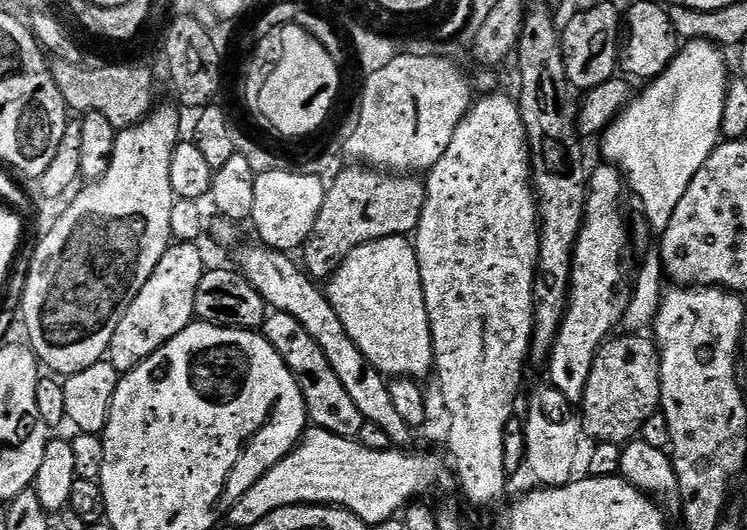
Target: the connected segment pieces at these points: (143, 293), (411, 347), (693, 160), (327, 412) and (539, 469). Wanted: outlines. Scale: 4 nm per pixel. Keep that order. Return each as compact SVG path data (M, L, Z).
M173 243L162 254L154 274L138 290L138 294L130 302L130 306L122 314L118 326L114 330L114 338L110 338L110 346L106 359L120 373L133 372L142 361L150 358L170 338L182 334L189 324L193 323L194 294L198 290L198 282L202 282L206 271L204 256L195 243Z
M391 236L358 246L340 263L326 284L328 301L334 306L346 334L354 338L354 346L379 372L388 378L424 378L433 371L432 323L426 314L426 298L422 294L422 278L418 270L416 249L411 239Z
M689 39L677 51L676 56L666 66L666 70L655 80L645 83L644 88L635 93L623 112L604 129L599 137L600 152L607 163L620 169L627 187L640 199L644 207L643 219L650 225L651 231L663 234L668 225L668 218L674 214L678 202L682 202L682 194L690 186L694 174L702 170L706 158L721 143L720 127L726 94L730 87L728 64L724 56L711 40Z
M272 310L264 317L262 334L268 339L270 346L278 350L290 374L294 374L298 390L302 390L309 421L330 434L349 438L359 437L360 430L366 422L364 415L360 413L358 406L354 406L350 394L346 394L346 386L342 386L342 381L338 378L338 374L334 374L330 362L326 362L322 346L318 346L318 342L310 338L310 333L302 327L302 322L298 322L298 318L290 318L290 314Z
M542 384L530 396L524 426L525 465L543 487L560 487L571 483L576 444L582 426L574 406L565 395L549 384Z

